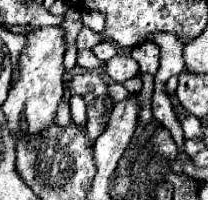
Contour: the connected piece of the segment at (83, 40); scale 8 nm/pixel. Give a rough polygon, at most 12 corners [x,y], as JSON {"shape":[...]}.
{"shape":[[82,28],[78,48],[94,48],[102,42],[102,34]]}

